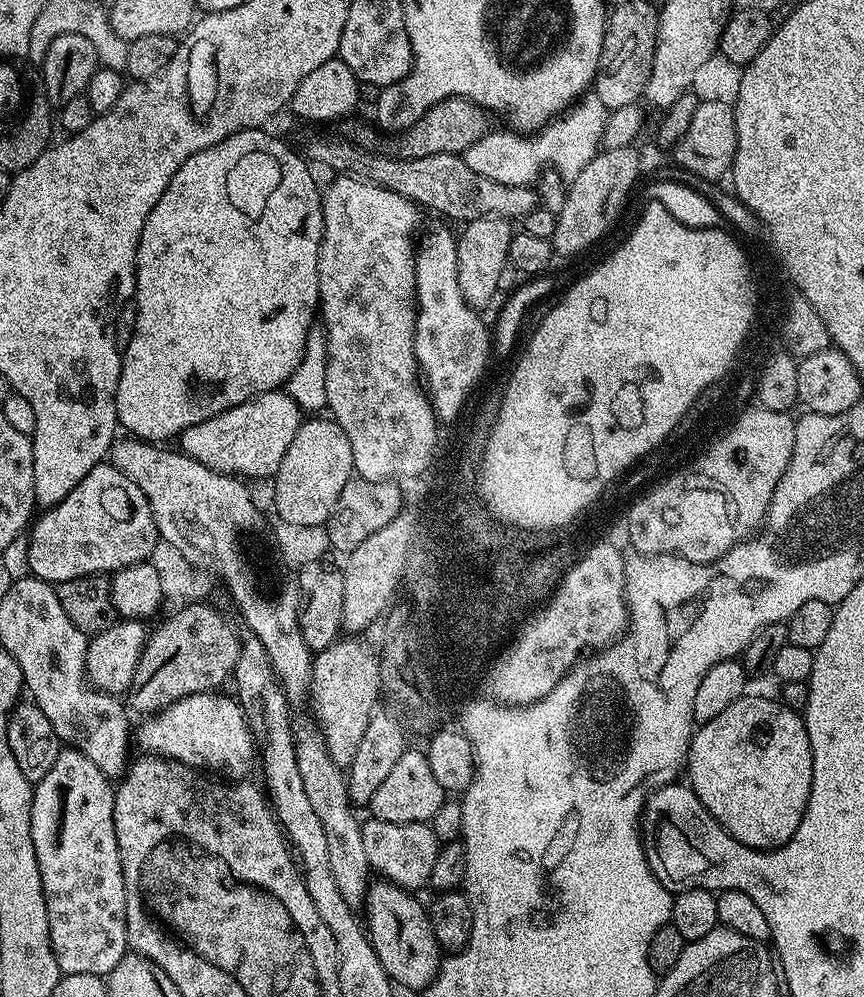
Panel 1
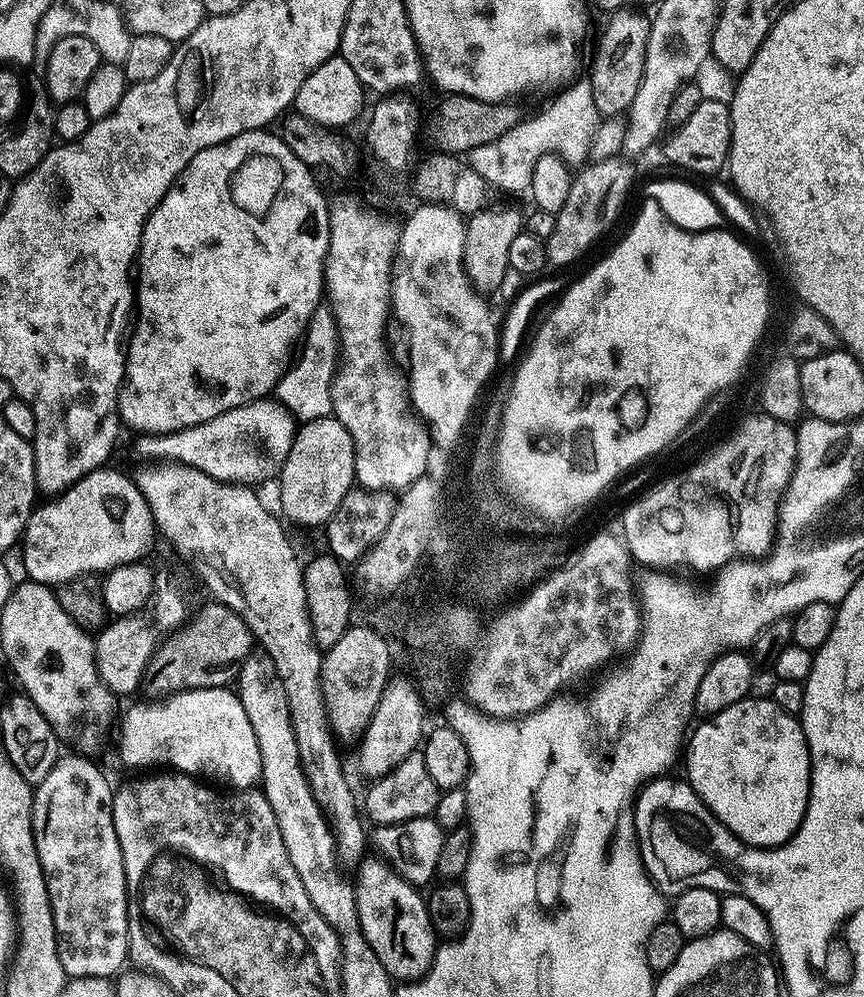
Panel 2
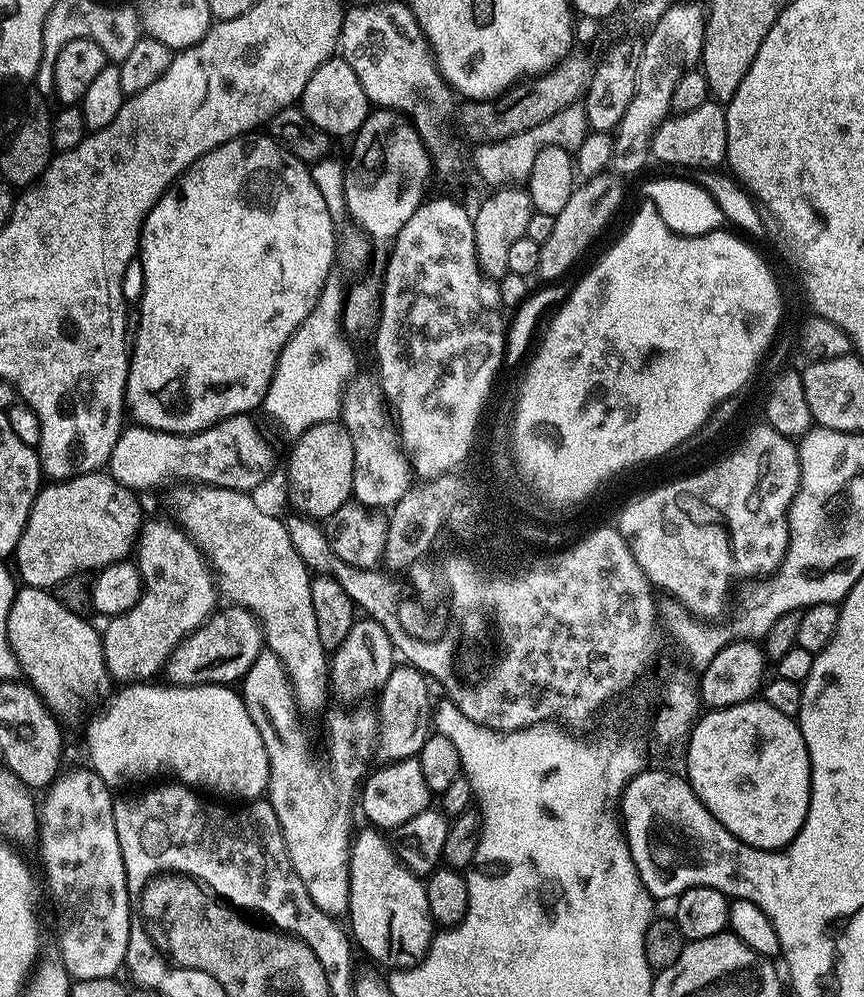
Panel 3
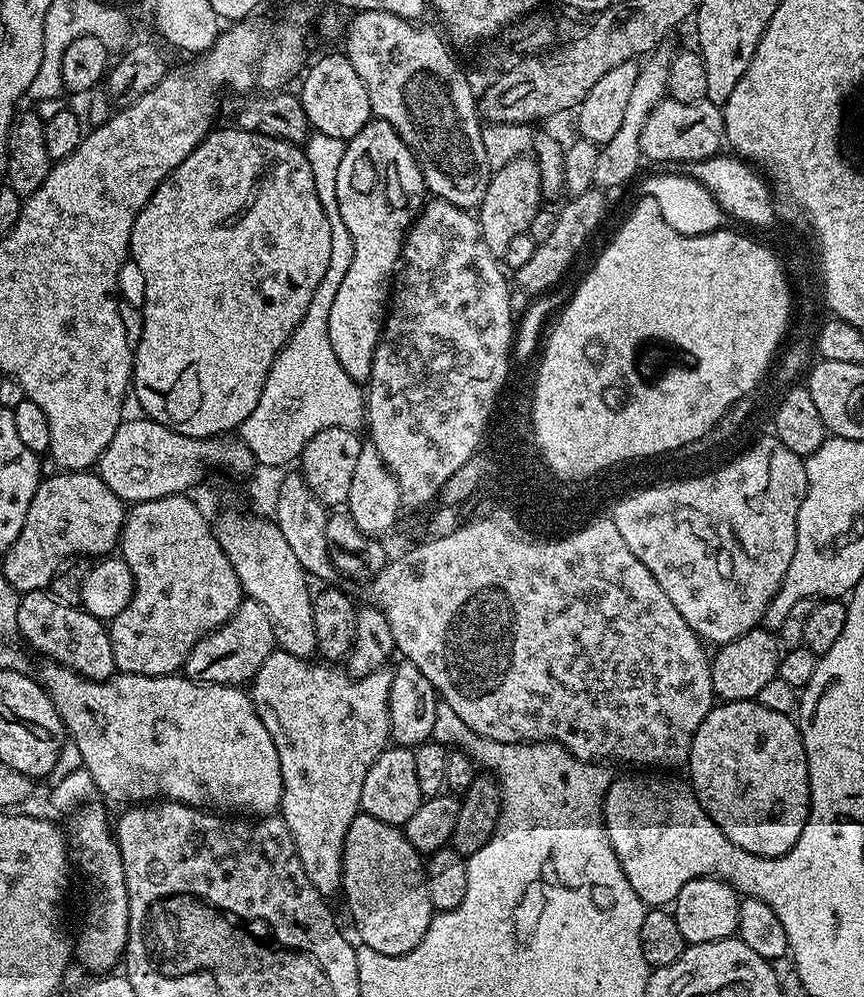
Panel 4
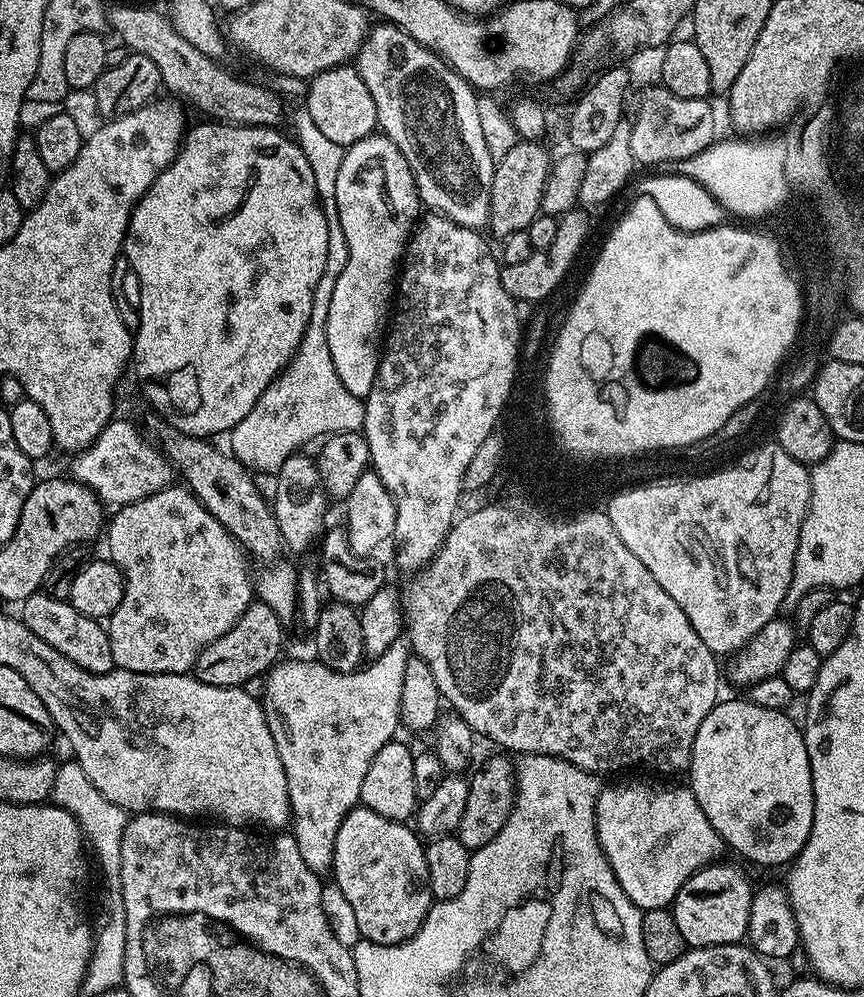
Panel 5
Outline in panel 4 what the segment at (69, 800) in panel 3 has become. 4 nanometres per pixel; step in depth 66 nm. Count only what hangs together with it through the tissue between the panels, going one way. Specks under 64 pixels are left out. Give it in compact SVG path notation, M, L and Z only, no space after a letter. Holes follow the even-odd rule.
M81 806L71 813L72 821L66 824L66 839L70 860L84 871L88 879L88 909L84 912L84 925L76 940L74 936L74 960L88 974L108 974L121 963L128 941L128 891L124 877L124 863L120 845L114 839L114 828L108 824L108 816L100 808Z

